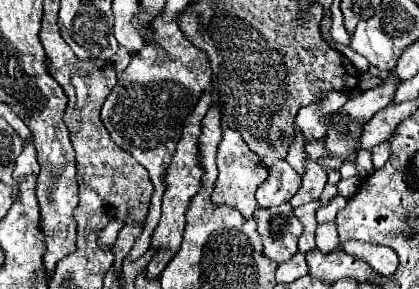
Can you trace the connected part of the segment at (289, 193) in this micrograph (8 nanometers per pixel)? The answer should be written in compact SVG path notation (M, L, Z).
M277 161L273 167L269 167L269 179L257 189L255 197L259 207L273 207L287 203L301 187L301 175L291 169L287 161Z

